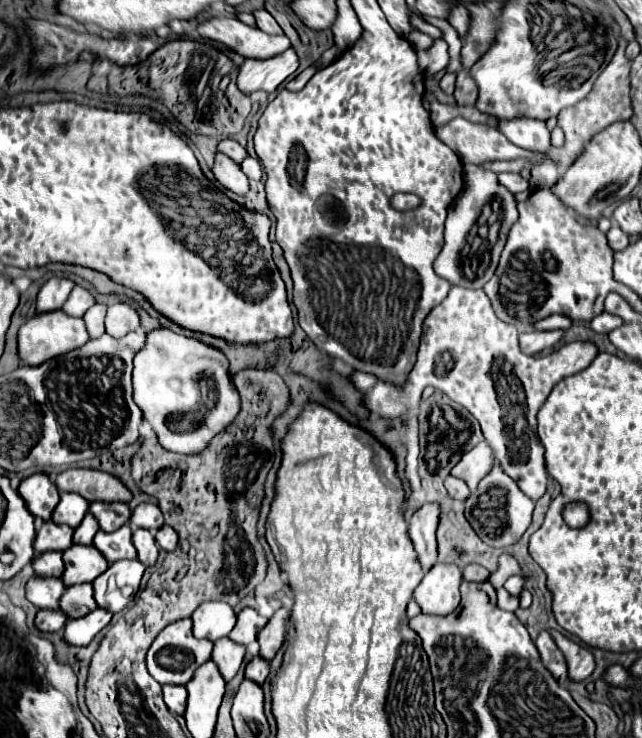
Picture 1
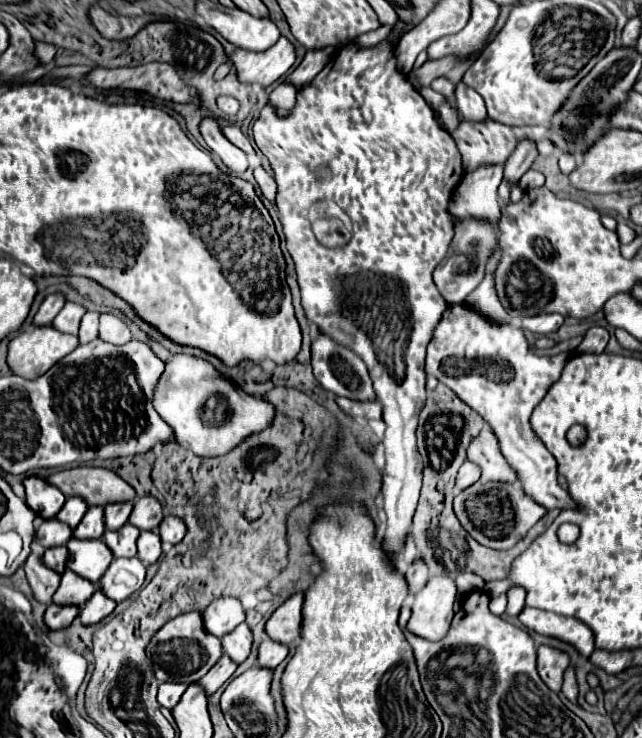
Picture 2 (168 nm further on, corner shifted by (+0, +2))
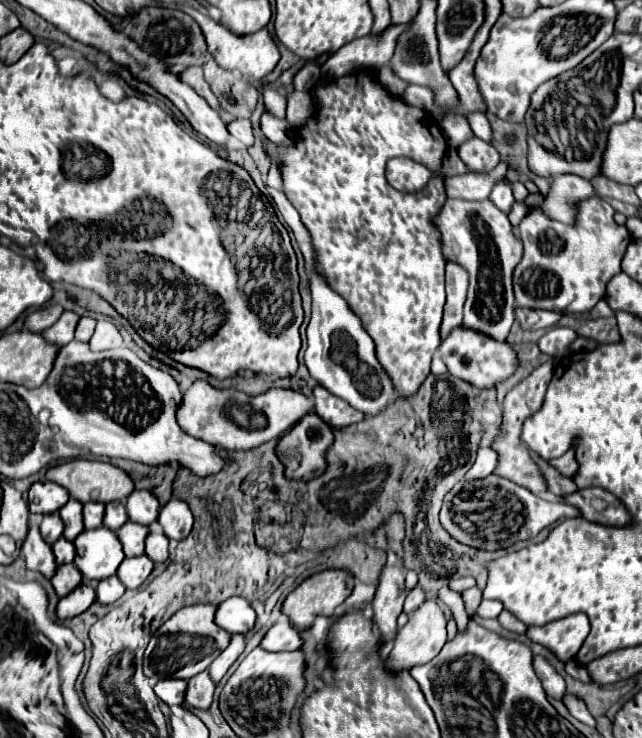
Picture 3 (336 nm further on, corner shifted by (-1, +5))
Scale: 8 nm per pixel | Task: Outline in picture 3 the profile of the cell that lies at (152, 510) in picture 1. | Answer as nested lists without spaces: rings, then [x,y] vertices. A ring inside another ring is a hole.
[[[147,489],[133,491],[125,501],[129,521],[139,523],[139,525],[151,525],[153,521],[157,521],[159,507],[161,505],[155,499],[155,495],[151,491],[147,491]]]

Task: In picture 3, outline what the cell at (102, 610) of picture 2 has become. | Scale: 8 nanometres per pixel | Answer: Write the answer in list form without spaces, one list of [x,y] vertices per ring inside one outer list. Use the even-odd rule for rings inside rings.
[[[117,575],[101,579],[95,587],[97,591],[97,601],[107,605],[107,603],[115,603],[123,593],[125,593],[125,585],[121,583],[121,579]]]

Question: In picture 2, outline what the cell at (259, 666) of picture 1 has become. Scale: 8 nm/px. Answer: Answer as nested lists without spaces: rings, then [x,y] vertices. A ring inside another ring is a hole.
[[[264,638],[258,646],[258,666],[260,668],[276,668],[288,656],[288,648],[284,644],[272,642]]]

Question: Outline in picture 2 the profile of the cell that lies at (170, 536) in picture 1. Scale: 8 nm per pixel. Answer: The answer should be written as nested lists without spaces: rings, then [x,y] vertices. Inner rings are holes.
[[[166,516],[160,524],[160,538],[162,542],[170,542],[170,544],[176,544],[184,538],[186,534],[186,526],[182,520],[174,518],[174,516]]]

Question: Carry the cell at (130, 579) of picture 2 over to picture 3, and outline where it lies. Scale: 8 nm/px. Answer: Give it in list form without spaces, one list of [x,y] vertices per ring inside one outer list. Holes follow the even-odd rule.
[[[147,555],[125,559],[117,571],[119,579],[125,583],[127,589],[137,589],[143,585],[143,581],[151,575],[155,563]]]

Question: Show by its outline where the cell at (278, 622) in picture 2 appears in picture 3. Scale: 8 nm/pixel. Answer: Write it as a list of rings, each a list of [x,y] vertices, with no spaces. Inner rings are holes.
[[[327,569],[305,579],[283,603],[283,613],[299,629],[313,623],[315,617],[331,617],[353,591],[353,573],[347,569]]]

